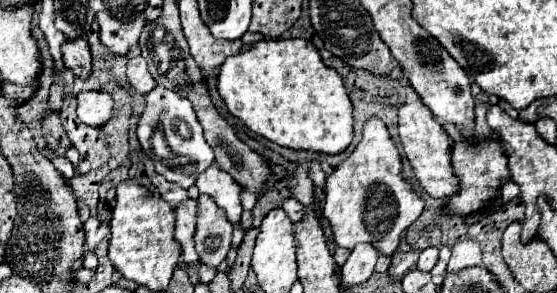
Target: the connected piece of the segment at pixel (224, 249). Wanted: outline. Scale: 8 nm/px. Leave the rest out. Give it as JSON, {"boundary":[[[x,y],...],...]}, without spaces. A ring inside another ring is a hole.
{"boundary":[[[200,194],[198,198],[198,214],[196,214],[196,232],[194,244],[200,260],[212,268],[226,258],[230,242],[232,242],[232,224],[226,218],[226,212],[216,206],[216,202]]]}

